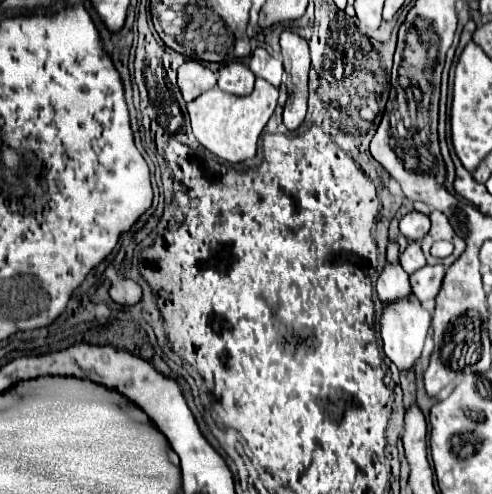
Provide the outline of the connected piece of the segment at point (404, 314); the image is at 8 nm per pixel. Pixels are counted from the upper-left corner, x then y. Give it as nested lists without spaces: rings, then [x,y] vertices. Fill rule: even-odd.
[[[416,296],[414,304],[406,304],[398,316],[394,316],[394,312],[386,312],[384,308],[380,336],[384,340],[386,356],[400,372],[412,370],[416,360],[422,356],[430,320],[430,314],[420,306]]]

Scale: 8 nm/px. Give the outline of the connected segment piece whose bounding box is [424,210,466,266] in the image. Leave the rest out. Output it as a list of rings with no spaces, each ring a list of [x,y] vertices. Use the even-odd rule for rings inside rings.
[[[433,211],[429,215],[431,220],[430,232],[424,236],[424,256],[426,256],[426,262],[428,264],[444,264],[444,266],[450,266],[466,248],[464,240],[452,230],[452,225],[448,222],[448,218],[444,216],[440,211]],[[436,240],[448,240],[454,244],[454,252],[444,258],[444,260],[438,260],[434,256],[430,256],[430,246],[436,242]]]

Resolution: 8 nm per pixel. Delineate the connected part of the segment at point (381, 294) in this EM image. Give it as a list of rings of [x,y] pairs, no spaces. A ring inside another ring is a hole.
[[[386,264],[384,272],[378,278],[376,292],[378,292],[378,298],[380,298],[382,306],[388,306],[396,300],[406,300],[412,294],[408,274],[402,270],[400,264],[396,264],[396,266]]]

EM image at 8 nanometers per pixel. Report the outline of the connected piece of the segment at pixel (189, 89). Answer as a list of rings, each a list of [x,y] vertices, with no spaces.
[[[186,60],[178,68],[178,86],[186,102],[196,100],[202,92],[216,86],[216,74],[198,60]]]

